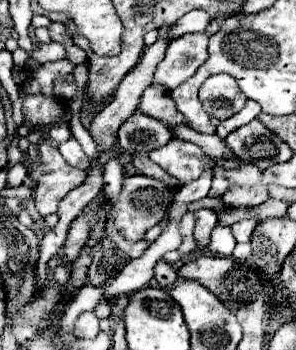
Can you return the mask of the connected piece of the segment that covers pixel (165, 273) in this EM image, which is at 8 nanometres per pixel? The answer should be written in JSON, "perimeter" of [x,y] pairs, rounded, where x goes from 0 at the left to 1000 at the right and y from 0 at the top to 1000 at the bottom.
{"perimeter":[[[534,746],[520,763],[520,791],[541,809],[541,820],[554,826],[561,814],[581,814],[581,803],[601,791],[595,774],[581,769],[581,757],[568,757],[561,746]]]}

